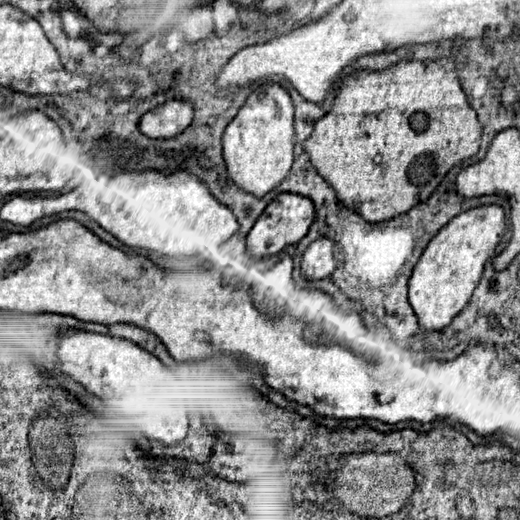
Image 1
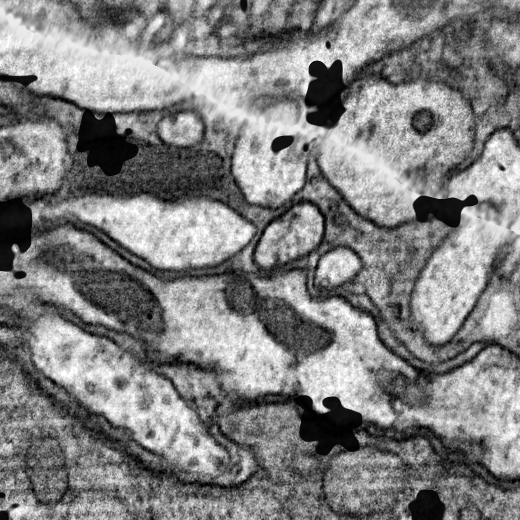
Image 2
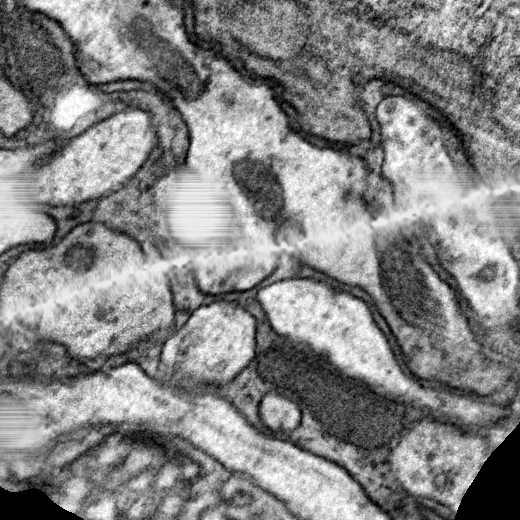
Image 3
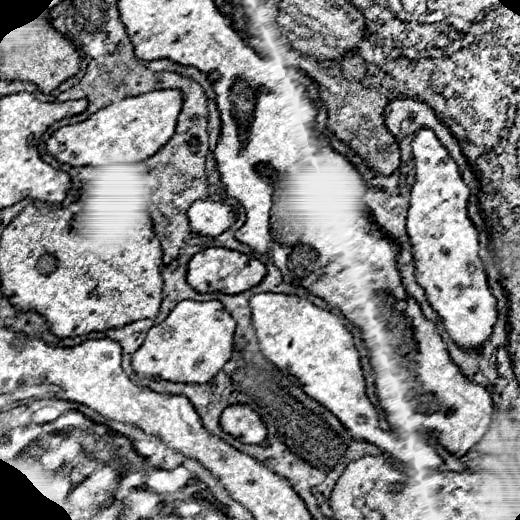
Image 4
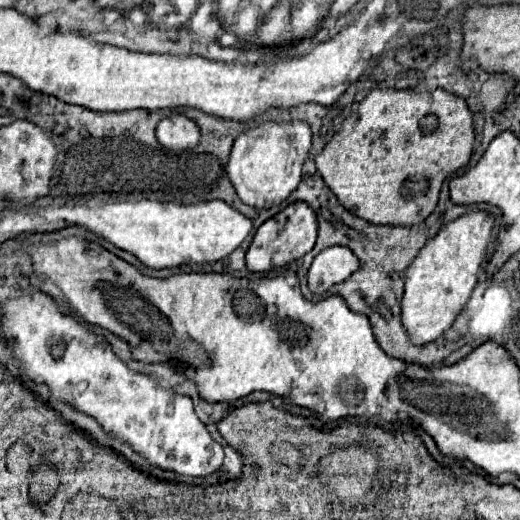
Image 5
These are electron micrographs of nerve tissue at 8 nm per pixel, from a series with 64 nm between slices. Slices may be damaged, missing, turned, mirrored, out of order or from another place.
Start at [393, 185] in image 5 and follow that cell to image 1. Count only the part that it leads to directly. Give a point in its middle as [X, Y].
[393, 134]

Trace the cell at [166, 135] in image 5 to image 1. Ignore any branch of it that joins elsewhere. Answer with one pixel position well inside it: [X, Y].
[171, 119]

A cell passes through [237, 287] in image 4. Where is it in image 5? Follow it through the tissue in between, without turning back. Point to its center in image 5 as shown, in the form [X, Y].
[282, 241]

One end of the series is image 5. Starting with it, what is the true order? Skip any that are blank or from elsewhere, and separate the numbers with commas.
5, 3, 2, 4, 1

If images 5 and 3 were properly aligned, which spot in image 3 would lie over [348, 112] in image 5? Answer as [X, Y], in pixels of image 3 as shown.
[119, 348]

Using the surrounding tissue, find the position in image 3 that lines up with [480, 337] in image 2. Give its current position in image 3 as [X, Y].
[98, 96]

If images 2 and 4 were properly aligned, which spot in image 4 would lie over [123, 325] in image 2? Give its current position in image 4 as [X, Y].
[407, 298]

